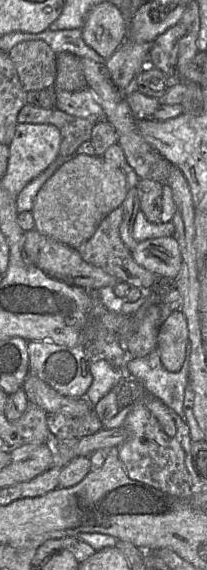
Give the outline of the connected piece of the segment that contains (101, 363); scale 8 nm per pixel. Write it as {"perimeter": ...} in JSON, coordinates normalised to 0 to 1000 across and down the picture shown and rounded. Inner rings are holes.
{"perimeter":[[[498,630],[440,632],[430,647],[444,658],[444,674],[406,702],[435,707],[440,712],[454,712],[493,696],[565,677],[604,661],[604,653],[560,647]]]}

